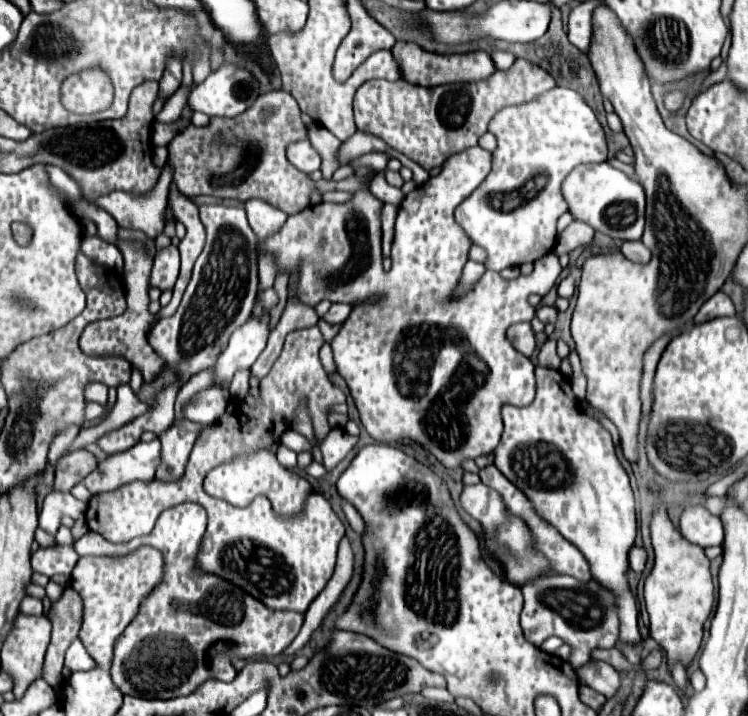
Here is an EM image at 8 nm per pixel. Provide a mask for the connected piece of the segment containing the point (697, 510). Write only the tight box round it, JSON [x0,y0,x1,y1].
[680,506,724,548]

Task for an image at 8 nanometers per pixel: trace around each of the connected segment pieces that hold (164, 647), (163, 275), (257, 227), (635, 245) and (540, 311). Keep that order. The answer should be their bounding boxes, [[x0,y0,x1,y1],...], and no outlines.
[[74,502,304,700],[150,244,180,290],[244,198,286,240],[620,242,650,262],[536,306,556,324]]

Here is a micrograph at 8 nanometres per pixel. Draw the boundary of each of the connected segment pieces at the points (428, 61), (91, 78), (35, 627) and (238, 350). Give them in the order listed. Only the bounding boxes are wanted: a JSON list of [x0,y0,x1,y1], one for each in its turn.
[[392,42,496,88],[62,70,112,114],[2,614,52,698],[212,310,270,386]]

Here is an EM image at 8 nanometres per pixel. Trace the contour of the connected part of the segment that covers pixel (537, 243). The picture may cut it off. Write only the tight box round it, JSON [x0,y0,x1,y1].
[456,88,606,270]

